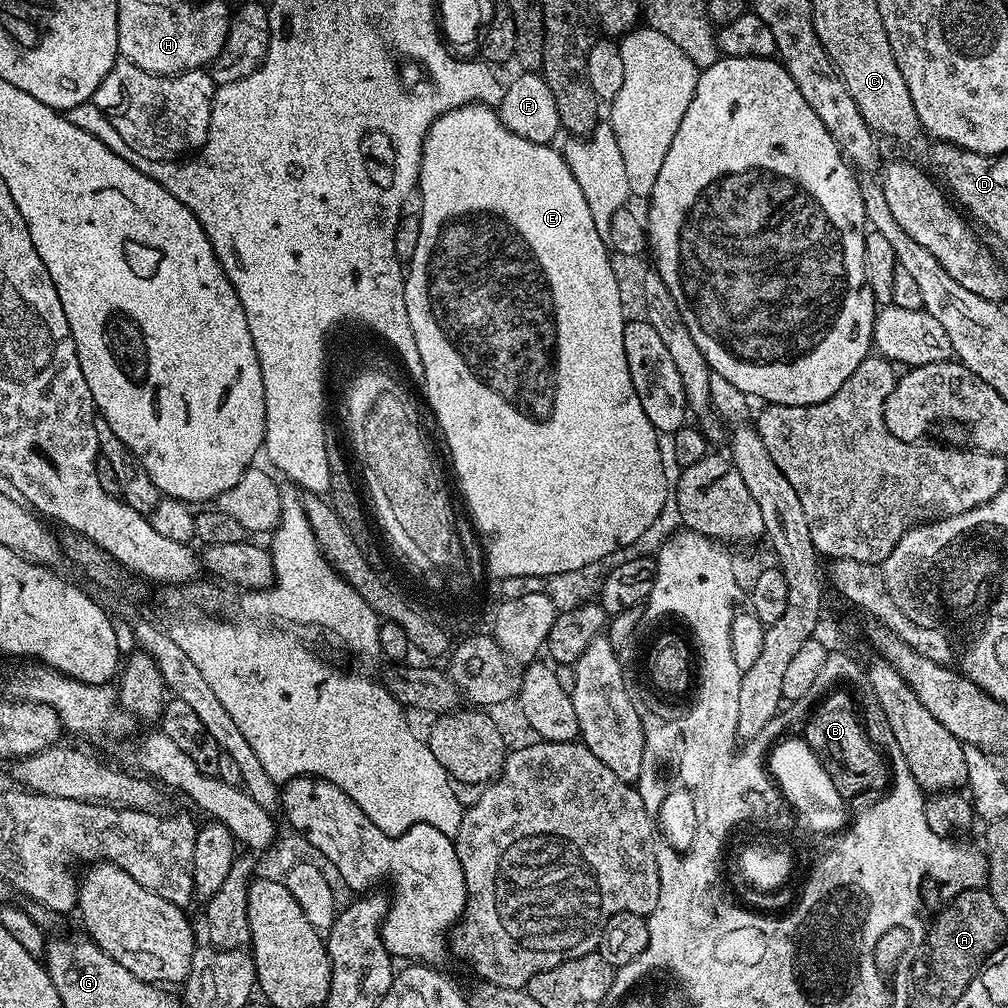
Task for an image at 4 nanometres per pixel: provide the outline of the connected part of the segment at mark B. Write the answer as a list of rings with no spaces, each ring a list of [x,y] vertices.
[[[829,691],[812,708],[802,736],[819,757],[836,790],[846,800],[852,800],[852,797],[868,790],[876,792],[883,789],[889,783],[890,770],[883,753],[864,733],[857,701],[838,691]]]

